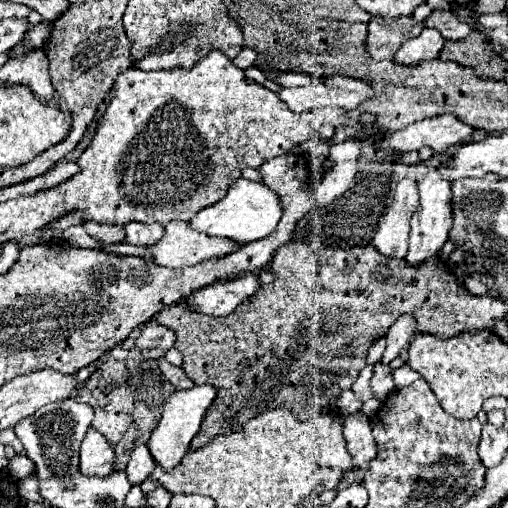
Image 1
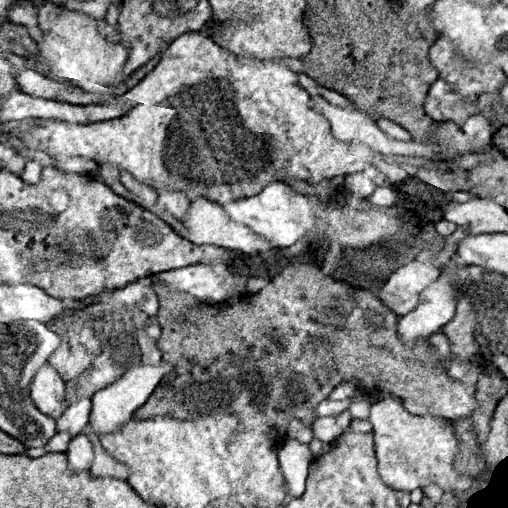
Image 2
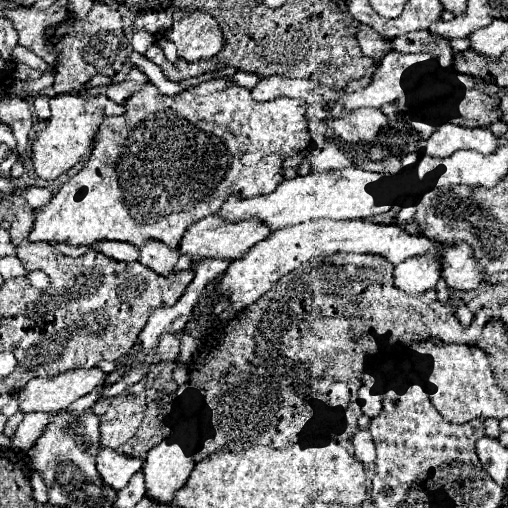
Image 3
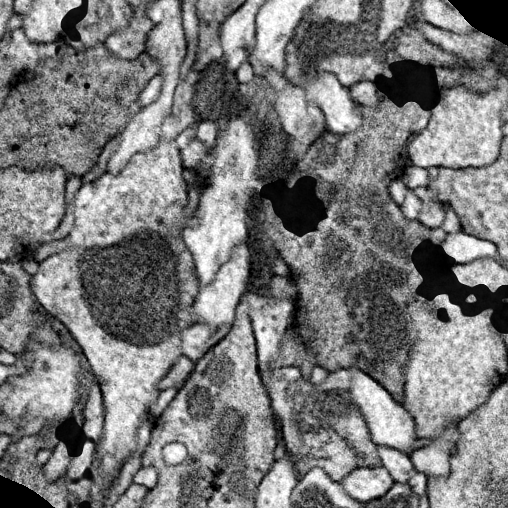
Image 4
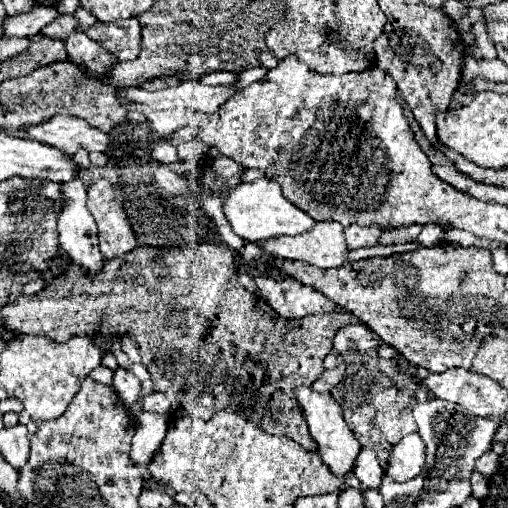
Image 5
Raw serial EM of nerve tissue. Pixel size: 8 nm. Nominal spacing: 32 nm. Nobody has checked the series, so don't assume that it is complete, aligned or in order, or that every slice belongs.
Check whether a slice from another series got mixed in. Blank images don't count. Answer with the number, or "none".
none

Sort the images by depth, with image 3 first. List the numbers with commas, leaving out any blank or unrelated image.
3, 4, 2, 5, 1

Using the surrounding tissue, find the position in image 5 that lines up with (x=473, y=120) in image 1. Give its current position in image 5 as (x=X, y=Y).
(x=34, y=120)

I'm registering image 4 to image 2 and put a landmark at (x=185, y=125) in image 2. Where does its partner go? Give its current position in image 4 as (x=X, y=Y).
(x=114, y=319)

